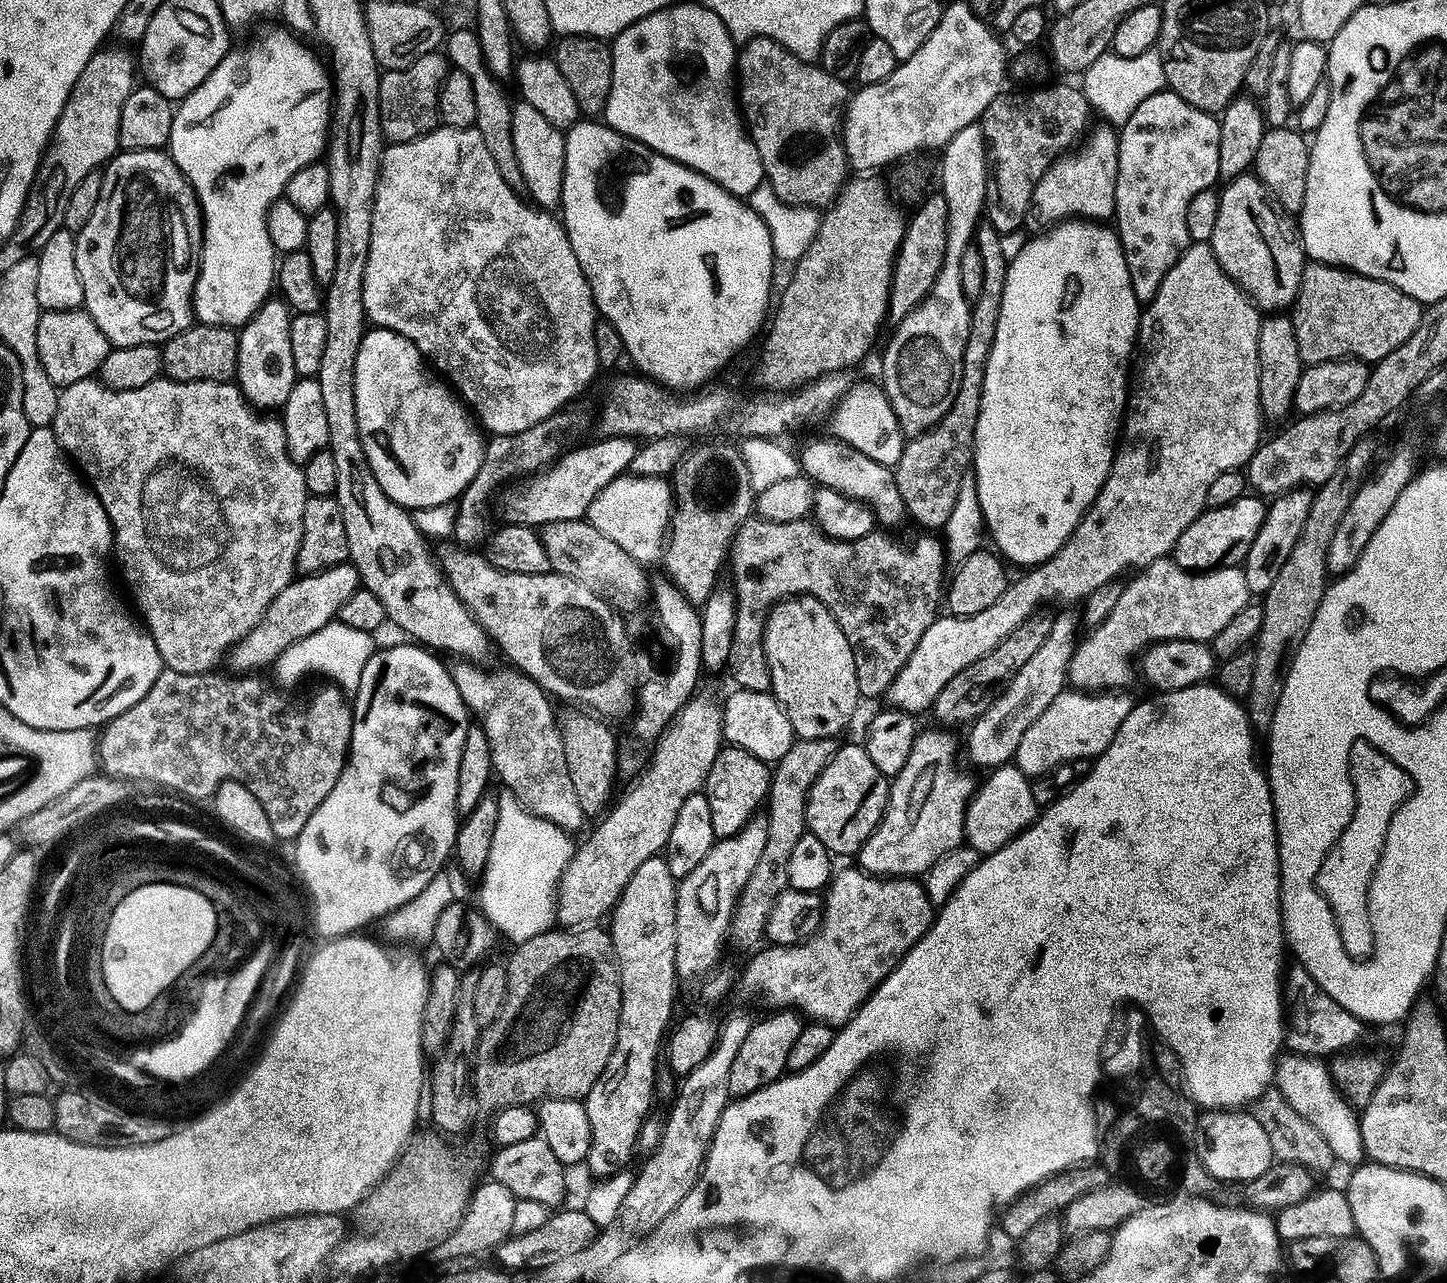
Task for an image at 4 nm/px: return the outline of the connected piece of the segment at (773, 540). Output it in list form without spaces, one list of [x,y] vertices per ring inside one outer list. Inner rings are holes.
[[[752,518],[752,528],[741,525],[730,549],[732,576],[740,583],[736,583],[734,588],[739,604],[733,649],[730,650],[727,665],[736,679],[735,687],[745,692],[772,692],[771,671],[768,669],[768,660],[764,653],[764,631],[767,630],[769,612],[789,597],[813,596],[820,600],[825,609],[837,608],[834,619],[859,653],[856,660],[861,693],[865,697],[883,697],[888,688],[894,686],[898,674],[902,674],[906,662],[910,662],[914,650],[918,650],[920,636],[883,636],[880,631],[885,628],[888,632],[904,632],[907,628],[918,627],[919,624],[924,630],[932,630],[928,628],[938,624],[938,617],[946,600],[946,581],[950,576],[948,549],[943,539],[935,540],[935,535],[926,535],[928,536],[918,537],[907,548],[892,537],[895,535],[884,530],[875,530],[861,540],[832,540],[817,523],[808,518],[785,524],[772,524],[760,518]]]

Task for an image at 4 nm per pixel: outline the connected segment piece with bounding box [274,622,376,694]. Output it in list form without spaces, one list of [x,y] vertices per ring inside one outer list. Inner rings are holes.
[[[333,622],[327,624],[318,634],[310,634],[302,642],[290,646],[286,654],[282,654],[275,662],[274,673],[284,684],[300,684],[313,672],[316,676],[325,676],[325,681],[344,689],[345,693],[355,693],[356,689],[352,682],[360,680],[348,680],[356,676],[362,679],[362,670],[376,651],[375,637],[361,630],[351,629],[350,626]],[[346,668],[352,670],[352,676],[346,676]]]

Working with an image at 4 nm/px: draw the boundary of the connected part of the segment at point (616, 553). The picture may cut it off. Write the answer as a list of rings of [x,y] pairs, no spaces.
[[[571,520],[548,524],[543,527],[541,536],[555,575],[574,578],[622,612],[640,607],[647,598],[649,601],[652,582],[648,580],[647,569],[589,521]]]

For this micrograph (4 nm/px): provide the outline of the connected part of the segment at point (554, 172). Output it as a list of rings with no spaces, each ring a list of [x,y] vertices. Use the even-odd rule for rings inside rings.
[[[525,102],[517,103],[512,114],[514,149],[517,151],[518,166],[525,178],[527,195],[533,201],[541,200],[536,202],[544,206],[548,206],[548,203],[559,205],[564,194],[565,133],[555,129],[538,110]]]

